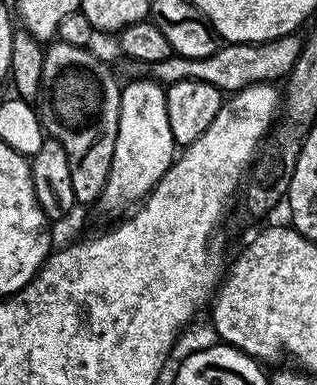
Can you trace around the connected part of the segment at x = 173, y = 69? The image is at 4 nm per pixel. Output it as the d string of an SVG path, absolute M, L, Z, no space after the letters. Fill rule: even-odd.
M293 34L277 40L267 40L261 44L230 44L217 47L210 58L182 58L178 55L167 56L162 62L151 65L151 79L167 86L183 80L210 82L210 86L220 89L221 93L240 92L251 84L280 82L288 75L288 71L298 62L301 37Z

